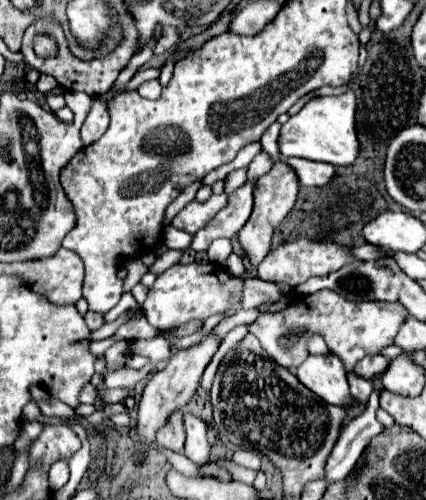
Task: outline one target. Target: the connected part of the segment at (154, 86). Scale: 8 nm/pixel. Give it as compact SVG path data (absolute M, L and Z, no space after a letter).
M154 79L154 81L148 81L148 83L144 83L144 85L140 85L140 89L138 91L144 91L144 99L158 99L160 97L160 93L162 93L162 87L160 87L160 83L158 83L158 79Z

